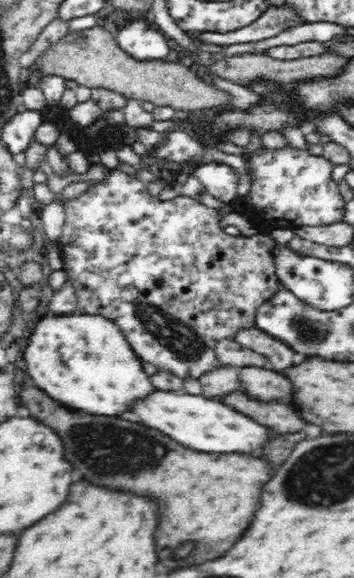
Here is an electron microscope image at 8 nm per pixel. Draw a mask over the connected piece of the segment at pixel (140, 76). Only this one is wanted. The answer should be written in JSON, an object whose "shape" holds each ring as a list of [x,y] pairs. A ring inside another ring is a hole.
{"shape":[[[101,25],[69,32],[45,52],[33,67],[40,69],[44,75],[58,75],[90,88],[102,87],[125,97],[150,101],[155,106],[171,106],[179,113],[182,109],[228,107],[232,101],[228,91],[196,77],[197,73],[183,64],[162,60],[142,61],[127,55],[115,41],[110,28]]]}

